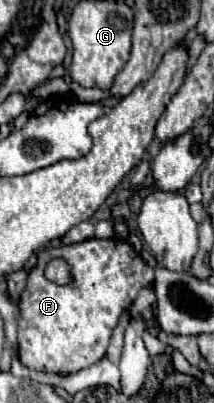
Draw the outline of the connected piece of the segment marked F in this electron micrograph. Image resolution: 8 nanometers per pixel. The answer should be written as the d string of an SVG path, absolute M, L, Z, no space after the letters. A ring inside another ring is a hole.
M120 237L110 239L86 239L82 243L48 247L38 255L38 265L30 271L28 287L20 299L20 319L18 319L18 347L20 347L20 363L34 371L56 373L56 375L72 375L78 373L100 359L104 359L112 329L118 325L118 317L122 311L130 309L138 291L144 287L152 287L154 271L146 261L128 245L128 241ZM62 257L70 263L74 281L72 285L56 285L44 277L44 267L50 259Z

